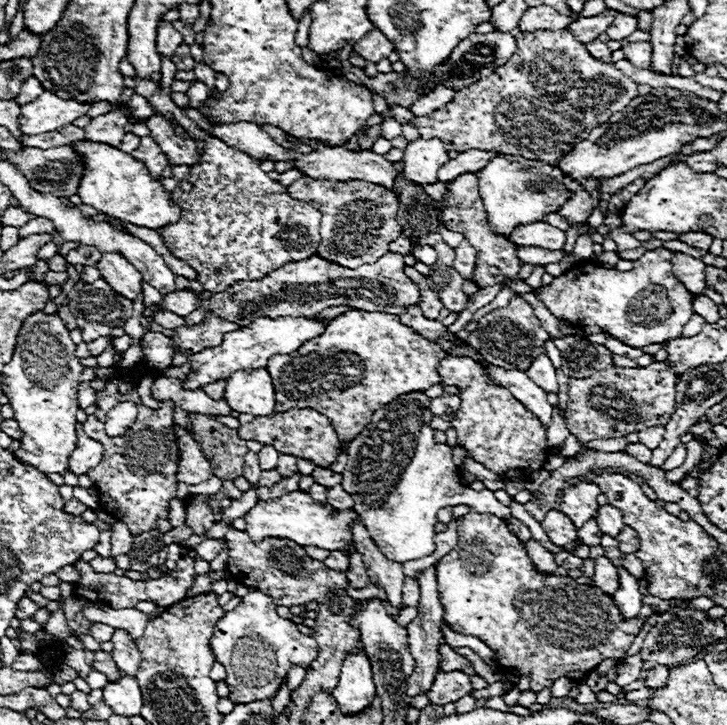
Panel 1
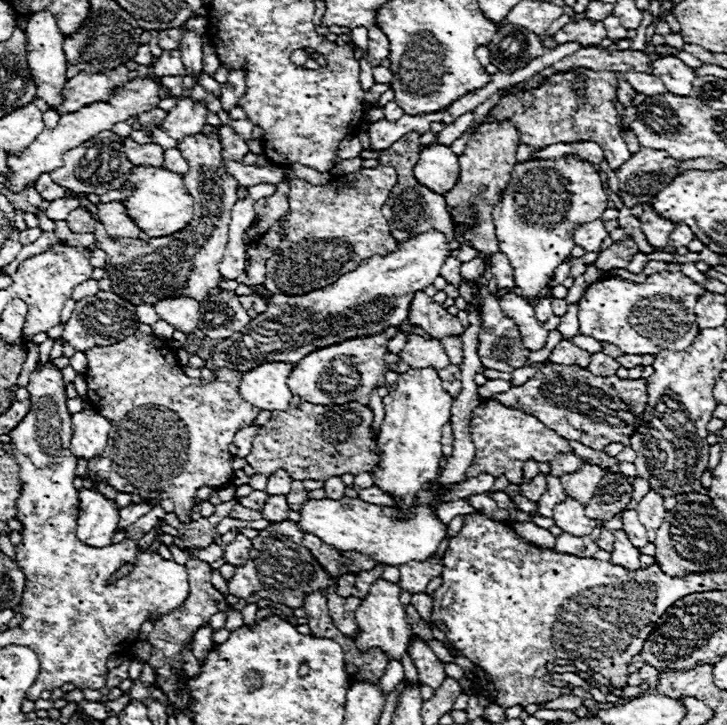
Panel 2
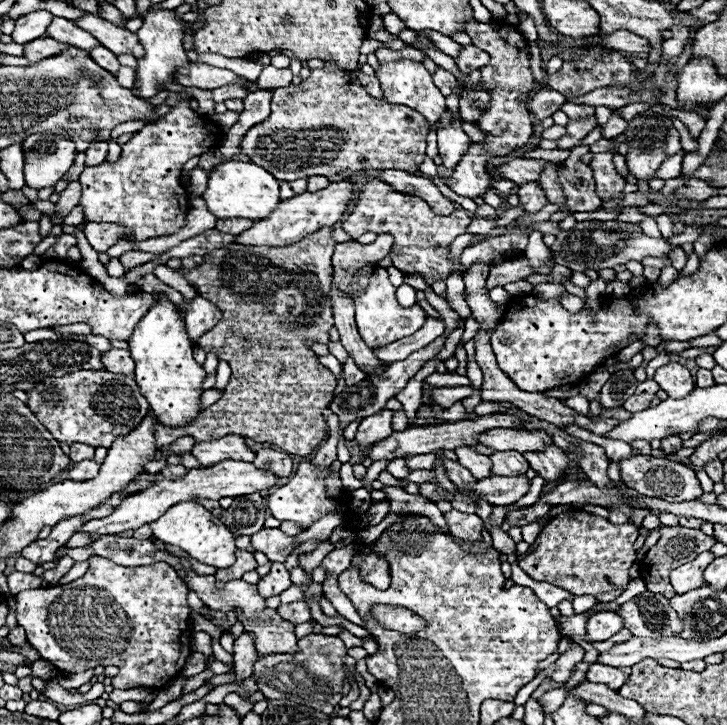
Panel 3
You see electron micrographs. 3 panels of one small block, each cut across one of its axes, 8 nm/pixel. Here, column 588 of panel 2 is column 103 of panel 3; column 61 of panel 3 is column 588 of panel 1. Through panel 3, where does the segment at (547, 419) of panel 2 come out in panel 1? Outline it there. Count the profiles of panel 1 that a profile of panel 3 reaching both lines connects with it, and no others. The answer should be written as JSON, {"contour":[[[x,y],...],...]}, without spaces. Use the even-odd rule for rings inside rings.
{"contour":[[[654,362],[646,368],[610,366],[590,378],[570,378],[570,398],[566,424],[582,444],[600,438],[618,438],[652,426],[666,426],[674,412],[676,374],[670,364]]]}

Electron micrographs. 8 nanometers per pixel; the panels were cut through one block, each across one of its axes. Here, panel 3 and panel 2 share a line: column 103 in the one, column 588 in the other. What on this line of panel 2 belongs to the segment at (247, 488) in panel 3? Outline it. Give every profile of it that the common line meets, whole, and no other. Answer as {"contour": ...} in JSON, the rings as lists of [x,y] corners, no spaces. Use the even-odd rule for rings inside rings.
{"contour":[[[572,498],[556,504],[552,518],[554,518],[554,524],[562,532],[572,534],[572,536],[588,536],[598,526],[596,520],[584,514],[584,506]]]}

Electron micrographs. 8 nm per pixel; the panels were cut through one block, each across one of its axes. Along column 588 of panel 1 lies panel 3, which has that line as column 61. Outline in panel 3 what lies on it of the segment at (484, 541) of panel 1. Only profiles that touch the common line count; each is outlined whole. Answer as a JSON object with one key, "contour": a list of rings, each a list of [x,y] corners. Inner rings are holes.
{"contour":[[[92,556],[90,558],[90,568],[88,572],[70,582],[70,584],[62,584],[62,586],[50,586],[50,588],[32,588],[32,590],[22,590],[20,594],[16,594],[16,620],[18,624],[26,630],[28,642],[32,648],[38,650],[42,660],[52,662],[60,672],[70,672],[70,674],[78,674],[78,672],[86,672],[86,670],[94,670],[98,666],[118,666],[119,673],[111,679],[111,684],[115,689],[130,690],[130,688],[162,688],[166,686],[174,676],[178,676],[186,664],[186,658],[192,654],[190,648],[190,628],[188,628],[188,618],[190,618],[190,606],[188,606],[188,586],[176,576],[176,570],[166,564],[166,562],[156,562],[150,566],[120,566],[108,558],[100,558],[100,556]]]}

